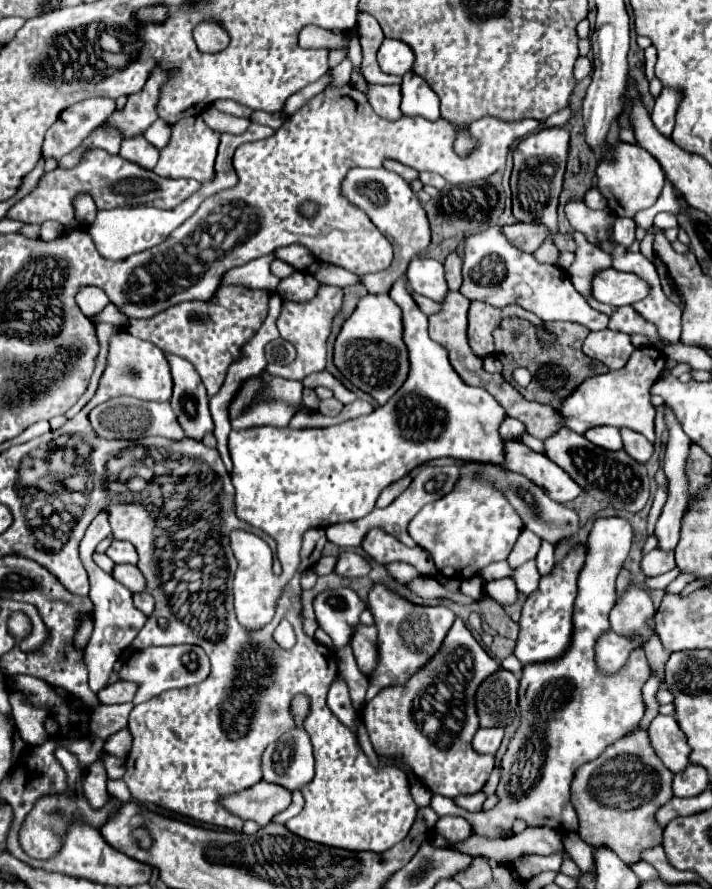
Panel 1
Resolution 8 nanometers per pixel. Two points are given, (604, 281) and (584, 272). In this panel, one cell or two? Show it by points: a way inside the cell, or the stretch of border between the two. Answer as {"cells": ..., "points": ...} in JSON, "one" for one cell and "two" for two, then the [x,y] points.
{"cells":"two","points":[[612,266],[595,274],[592,281],[592,294],[595,300],[615,308]]}

